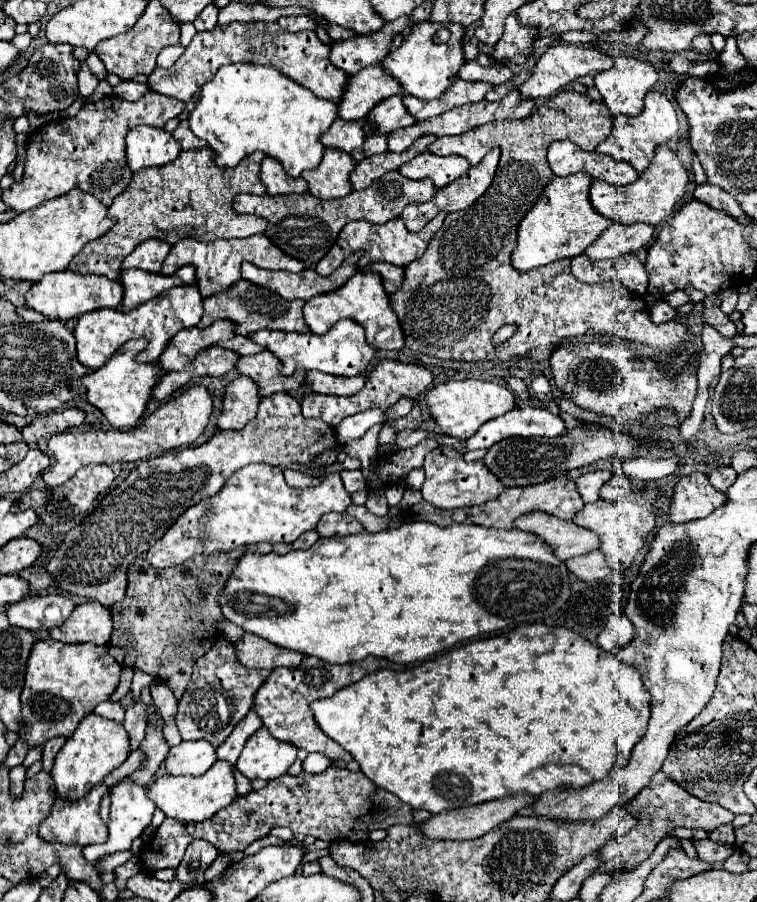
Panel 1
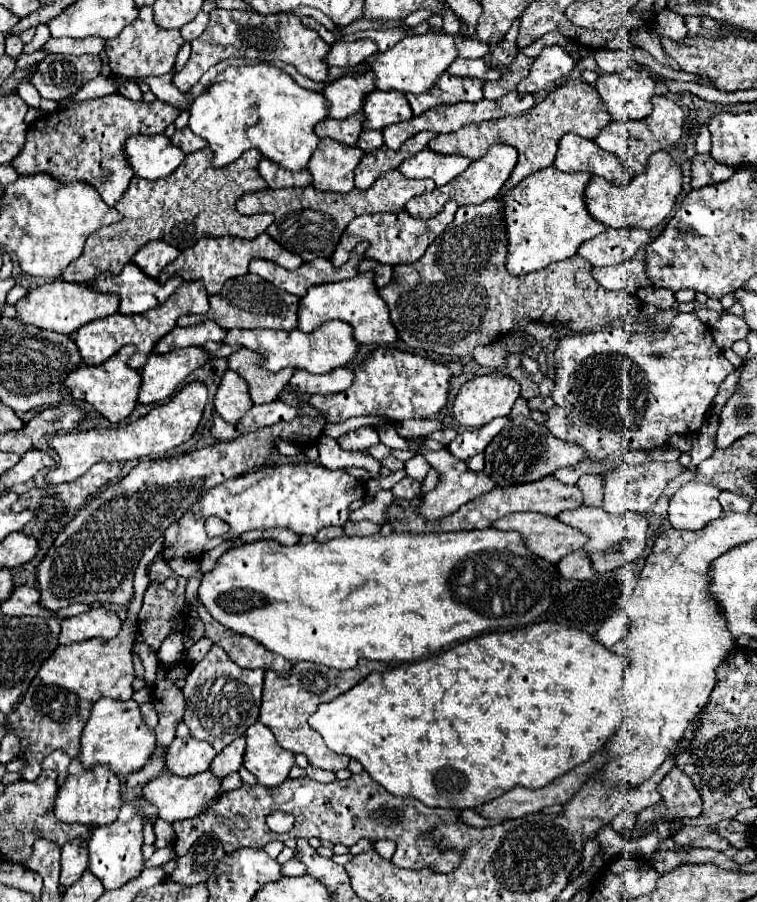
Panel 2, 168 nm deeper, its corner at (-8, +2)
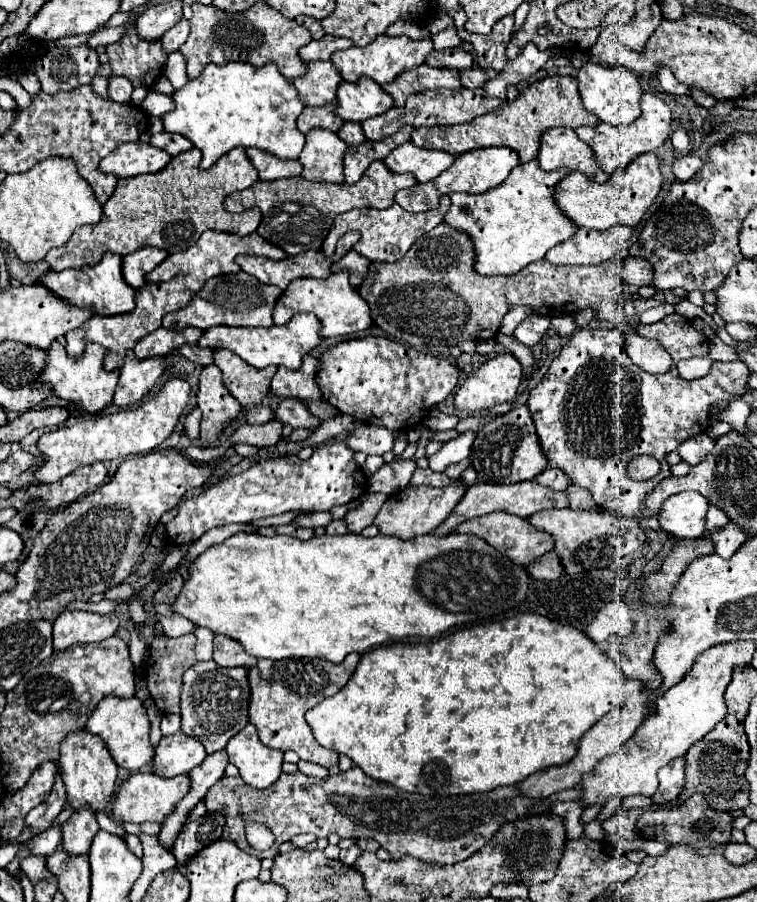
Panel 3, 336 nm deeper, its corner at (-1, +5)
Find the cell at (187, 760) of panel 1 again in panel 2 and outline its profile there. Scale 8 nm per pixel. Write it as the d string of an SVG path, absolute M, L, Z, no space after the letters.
M175 737L171 747L167 749L167 769L173 775L197 775L207 771L211 761L215 759L215 749L207 741L199 741L195 737Z

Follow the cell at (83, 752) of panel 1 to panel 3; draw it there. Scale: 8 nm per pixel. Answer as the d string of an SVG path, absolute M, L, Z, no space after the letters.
M108 696L104 698L88 718L86 730L92 734L98 734L106 740L110 754L114 762L120 768L128 770L140 770L154 758L154 746L150 744L150 720L146 714L146 708L142 702L132 696L132 698L118 698L118 696Z

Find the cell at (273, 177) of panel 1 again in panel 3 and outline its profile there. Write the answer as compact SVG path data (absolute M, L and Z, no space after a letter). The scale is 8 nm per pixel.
M246 148L246 156L258 170L260 180L290 178L290 176L300 176L302 172L302 164L298 160L282 160L260 148Z

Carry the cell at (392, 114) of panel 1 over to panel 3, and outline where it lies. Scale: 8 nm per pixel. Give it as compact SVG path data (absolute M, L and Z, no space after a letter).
M360 78L358 82L342 82L336 94L336 114L342 120L350 122L362 122L394 106L388 94L372 78Z

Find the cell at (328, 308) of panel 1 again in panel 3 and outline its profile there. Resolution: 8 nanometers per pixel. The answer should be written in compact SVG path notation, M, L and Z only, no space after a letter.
M342 270L342 272L330 274L328 278L296 278L296 280L292 280L288 284L288 288L282 292L282 296L278 298L278 304L274 306L274 312L272 312L272 320L276 326L282 326L294 314L310 312L322 324L320 336L324 336L324 338L348 336L348 334L364 332L372 326L372 318L370 318L368 310L370 308L366 306L366 300L360 294L356 294L356 288L352 288L348 282L346 270Z

